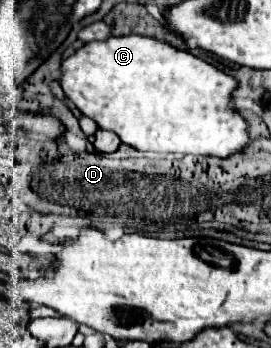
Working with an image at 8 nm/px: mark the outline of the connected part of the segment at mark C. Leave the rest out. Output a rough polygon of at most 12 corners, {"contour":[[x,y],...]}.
{"contour":[[147,36],[89,42],[61,88],[139,150],[249,144],[237,82]]}

